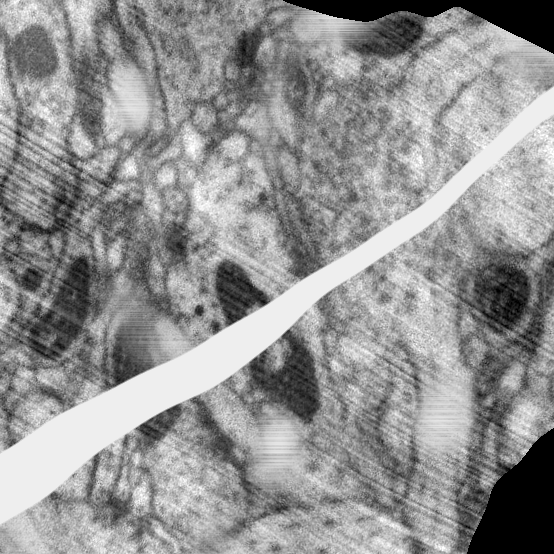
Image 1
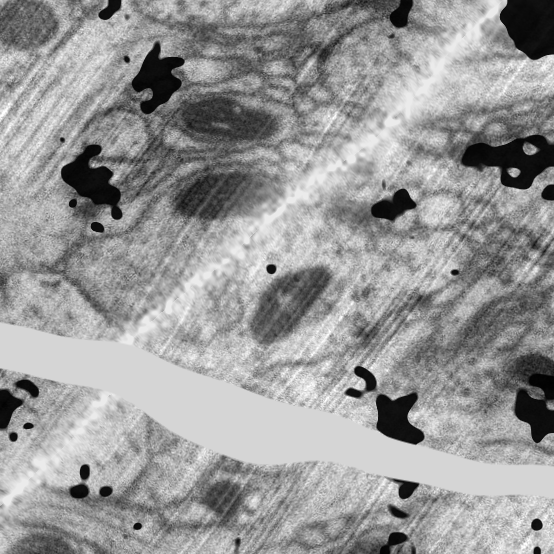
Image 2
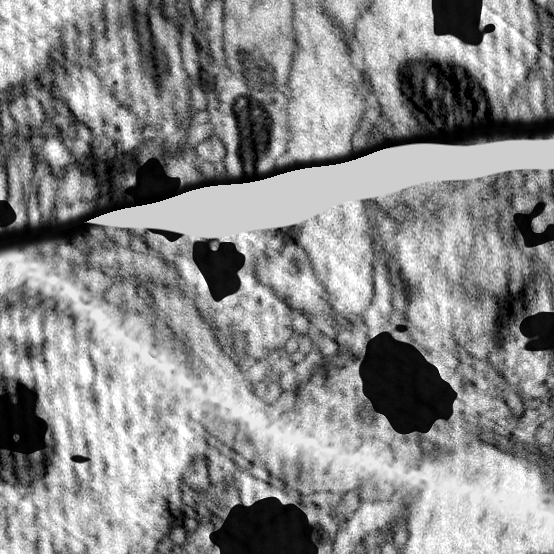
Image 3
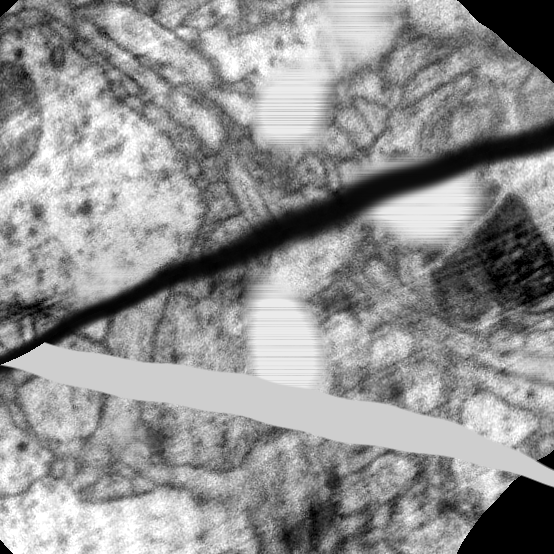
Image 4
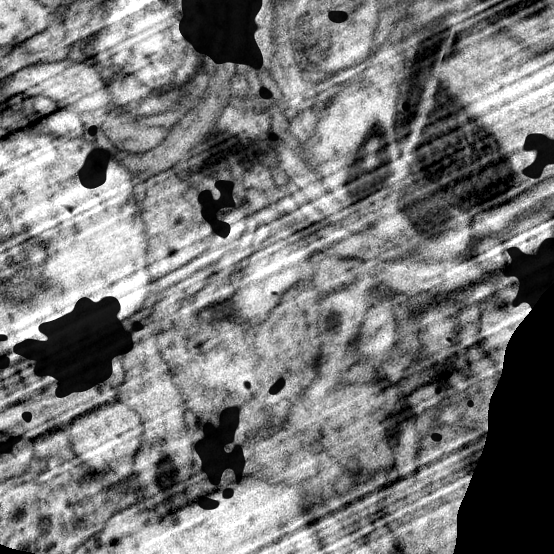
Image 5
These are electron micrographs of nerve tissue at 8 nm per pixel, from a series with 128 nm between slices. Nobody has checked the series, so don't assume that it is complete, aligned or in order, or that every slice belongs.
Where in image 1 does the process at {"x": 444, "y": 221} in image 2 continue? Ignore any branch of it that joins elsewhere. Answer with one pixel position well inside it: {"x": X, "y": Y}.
{"x": 195, "y": 145}

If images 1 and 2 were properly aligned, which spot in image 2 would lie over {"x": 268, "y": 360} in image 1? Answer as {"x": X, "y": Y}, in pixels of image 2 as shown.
{"x": 283, "y": 290}

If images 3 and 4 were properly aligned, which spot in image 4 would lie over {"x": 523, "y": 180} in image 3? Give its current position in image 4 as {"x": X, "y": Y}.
{"x": 493, "y": 365}

